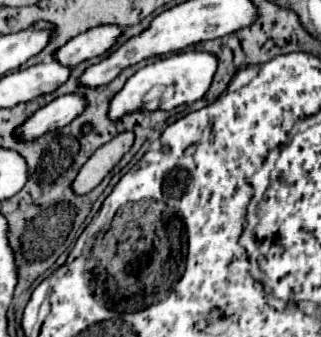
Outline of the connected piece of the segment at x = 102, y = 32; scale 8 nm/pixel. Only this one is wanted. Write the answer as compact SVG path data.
M102 24L98 28L90 28L84 34L72 38L54 56L64 66L76 66L88 58L106 54L116 44L116 40L120 38L122 32L124 32L124 28L120 28L116 24Z

